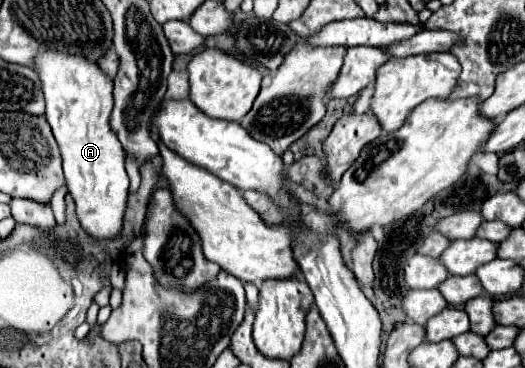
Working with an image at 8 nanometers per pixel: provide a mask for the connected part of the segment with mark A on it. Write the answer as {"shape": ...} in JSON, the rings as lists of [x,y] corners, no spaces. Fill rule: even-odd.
{"shape":[[[57,50],[39,52],[31,68],[43,86],[45,116],[61,150],[67,188],[77,204],[81,226],[99,240],[115,238],[123,224],[129,176],[125,172],[125,150],[109,128],[113,80],[93,60]]]}

